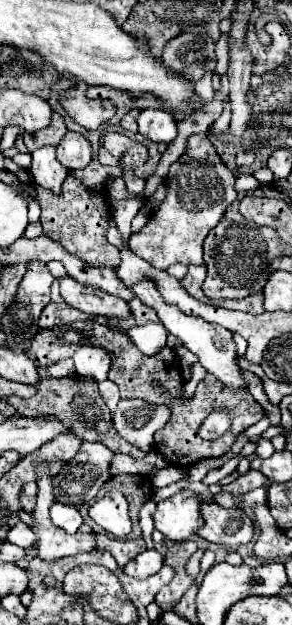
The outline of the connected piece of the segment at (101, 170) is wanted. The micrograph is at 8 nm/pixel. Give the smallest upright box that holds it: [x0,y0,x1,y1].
[37,159,121,267]

